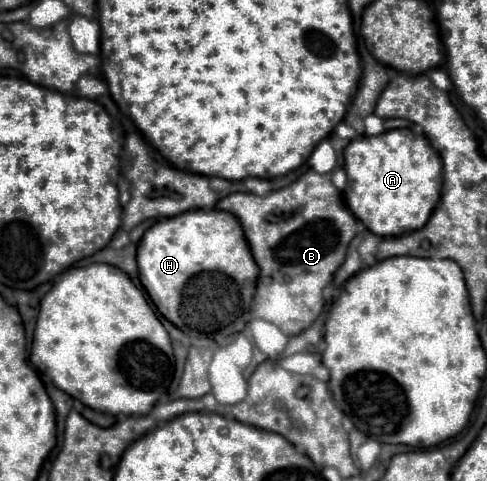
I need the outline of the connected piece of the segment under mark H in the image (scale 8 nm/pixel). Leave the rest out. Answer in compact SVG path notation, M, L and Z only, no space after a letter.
M195 209L157 221L137 247L139 281L159 313L185 335L215 339L219 331L245 321L259 277L241 223L219 209Z

